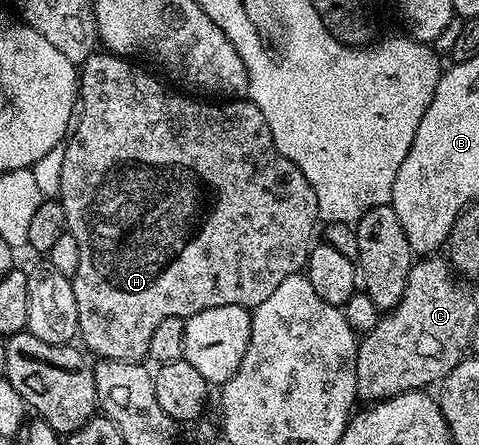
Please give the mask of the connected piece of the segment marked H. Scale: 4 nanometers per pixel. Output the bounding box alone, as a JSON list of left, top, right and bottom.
[57,51,320,362]

